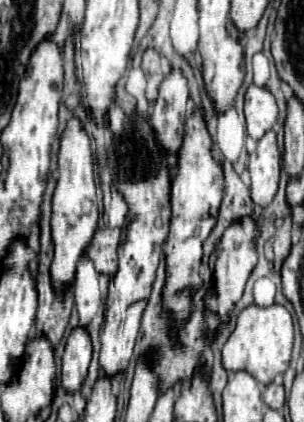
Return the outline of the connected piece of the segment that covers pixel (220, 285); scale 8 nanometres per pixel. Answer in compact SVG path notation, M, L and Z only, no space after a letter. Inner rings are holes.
M241 217L237 221L233 221L223 237L219 239L219 243L215 245L211 257L209 257L209 267L213 269L213 289L205 293L203 301L205 301L205 313L215 313L219 317L219 323L229 323L229 315L235 307L235 303L241 299L245 283L251 275L251 271L257 265L257 223L253 217Z

